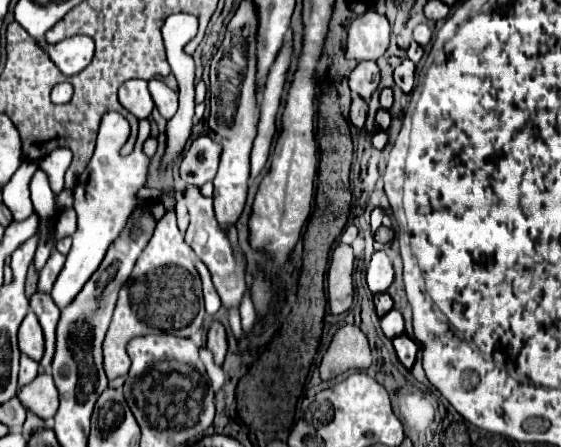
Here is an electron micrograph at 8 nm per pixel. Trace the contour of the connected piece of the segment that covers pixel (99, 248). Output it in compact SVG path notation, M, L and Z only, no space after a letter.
M139 120L139 138L137 138L135 150L129 156L119 156L119 152L111 150L111 144L107 144L107 142L103 144L101 138L97 140L95 154L89 162L89 180L85 186L83 206L75 208L77 230L73 234L73 246L71 246L71 250L67 254L67 262L51 290L51 296L59 308L67 306L79 294L79 290L85 286L85 282L91 278L91 274L101 264L101 258L105 258L105 250L109 250L109 246L117 240L117 234L121 234L121 230L125 230L133 210L147 208L149 214L153 214L155 222L159 222L159 218L165 214L165 206L161 204L161 200L137 196L137 192L141 188L145 188L145 184L147 184L147 172L149 172L149 164L151 164L151 158L143 152L143 142L149 136L149 128L151 128L149 120Z

